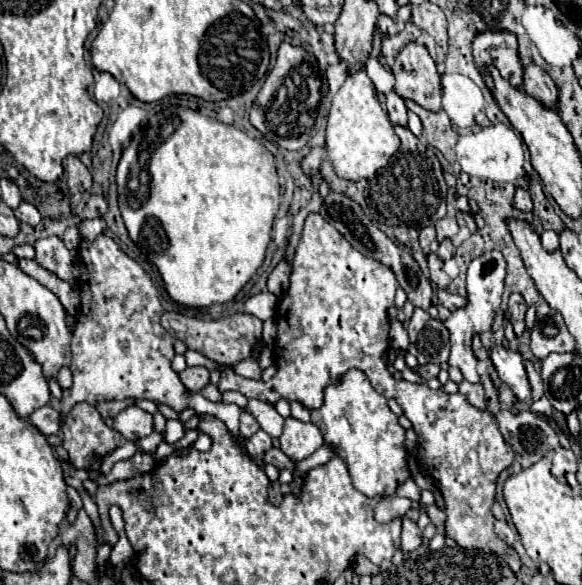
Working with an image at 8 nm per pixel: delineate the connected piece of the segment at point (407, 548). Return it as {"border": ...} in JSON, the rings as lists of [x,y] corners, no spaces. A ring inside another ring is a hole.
{"border":[[[402,518],[402,552],[414,552],[422,544],[422,530],[416,526],[416,522]]]}

